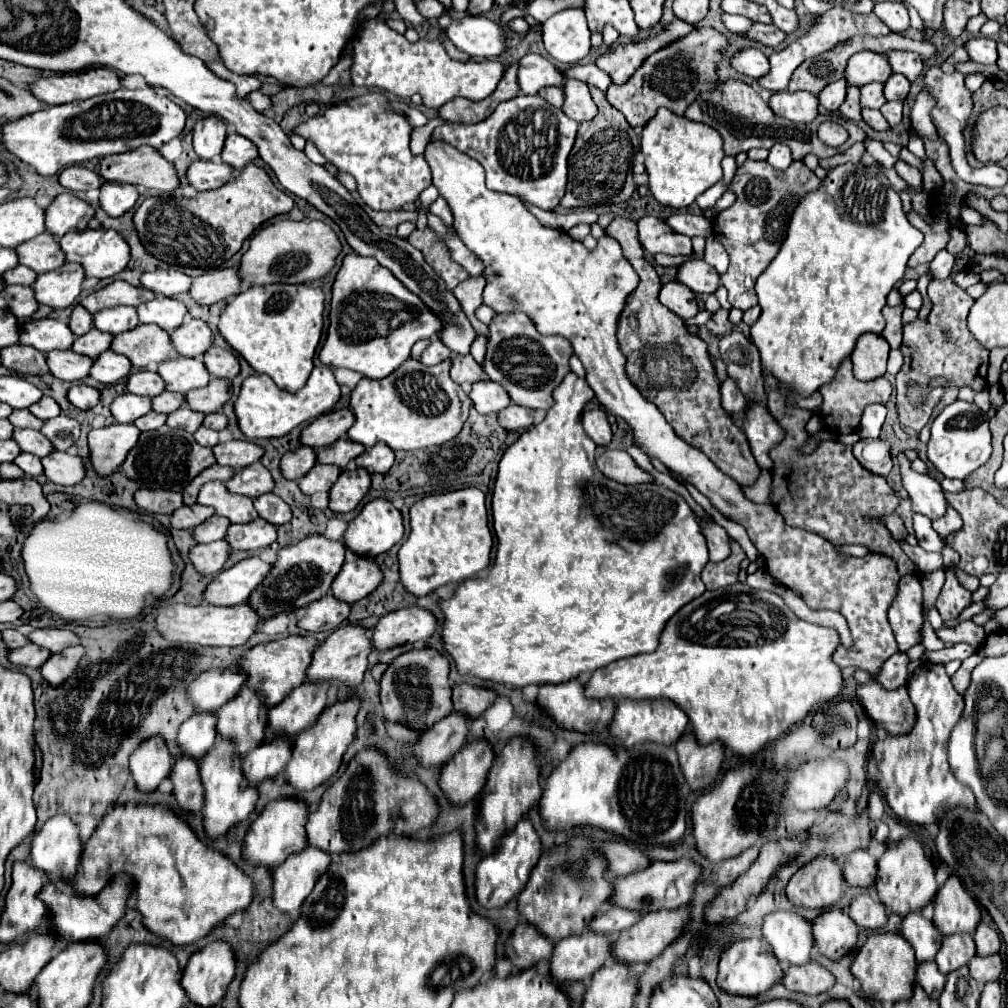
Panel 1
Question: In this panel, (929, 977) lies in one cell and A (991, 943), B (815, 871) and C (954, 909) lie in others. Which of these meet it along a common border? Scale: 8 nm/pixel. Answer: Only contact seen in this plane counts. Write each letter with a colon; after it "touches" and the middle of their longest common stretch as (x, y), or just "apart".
A: apart
B: apart
C: apart

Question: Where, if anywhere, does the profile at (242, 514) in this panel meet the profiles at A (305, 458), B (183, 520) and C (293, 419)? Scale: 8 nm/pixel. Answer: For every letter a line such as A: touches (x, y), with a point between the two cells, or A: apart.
A: apart
B: touches (208, 506)
C: apart

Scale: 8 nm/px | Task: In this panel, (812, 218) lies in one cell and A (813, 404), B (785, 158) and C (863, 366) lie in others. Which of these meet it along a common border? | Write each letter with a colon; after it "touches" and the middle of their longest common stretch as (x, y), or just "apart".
A: touches (807, 396)
B: apart
C: touches (859, 337)

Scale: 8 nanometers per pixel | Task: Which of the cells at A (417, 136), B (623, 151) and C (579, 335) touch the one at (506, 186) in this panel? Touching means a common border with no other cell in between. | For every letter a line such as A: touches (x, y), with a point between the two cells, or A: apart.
A: touches (435, 128)
B: touches (567, 163)
C: touches (482, 168)

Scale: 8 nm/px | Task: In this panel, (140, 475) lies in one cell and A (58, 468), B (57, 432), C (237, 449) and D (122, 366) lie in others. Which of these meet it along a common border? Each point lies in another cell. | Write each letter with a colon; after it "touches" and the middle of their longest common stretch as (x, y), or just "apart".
A: apart
B: apart
C: touches (214, 455)
D: apart

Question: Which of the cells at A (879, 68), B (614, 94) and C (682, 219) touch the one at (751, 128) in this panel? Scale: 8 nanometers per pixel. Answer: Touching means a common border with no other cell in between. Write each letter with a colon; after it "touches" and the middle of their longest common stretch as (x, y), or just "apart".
A: apart
B: touches (701, 94)
C: apart

